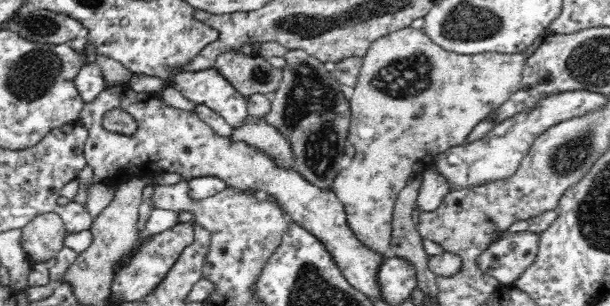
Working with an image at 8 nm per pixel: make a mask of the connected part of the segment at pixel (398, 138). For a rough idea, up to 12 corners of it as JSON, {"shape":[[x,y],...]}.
{"shape":[[369,46],[331,186],[384,256],[413,176],[520,89],[515,54]]}

